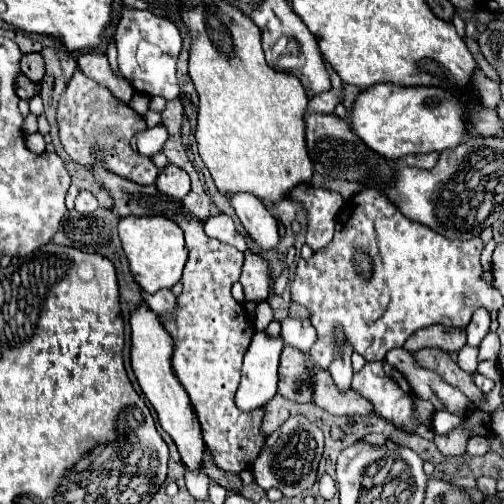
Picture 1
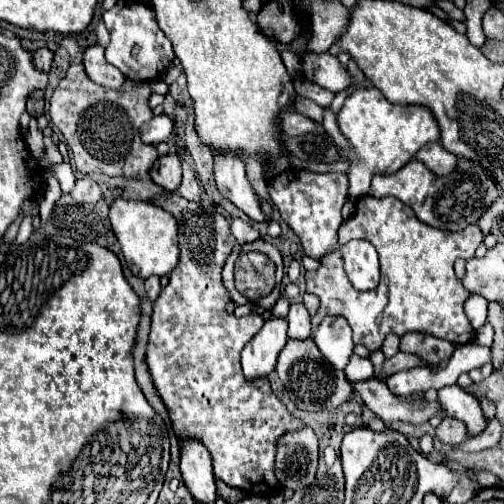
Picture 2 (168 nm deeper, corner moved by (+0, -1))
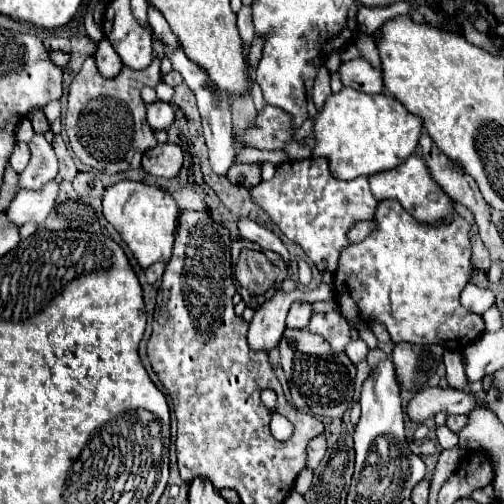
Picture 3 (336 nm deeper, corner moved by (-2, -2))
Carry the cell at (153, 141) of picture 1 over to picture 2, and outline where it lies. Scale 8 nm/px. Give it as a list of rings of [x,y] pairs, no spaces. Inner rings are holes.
[[[160,114],[160,116],[154,116],[150,122],[146,122],[140,128],[140,136],[146,144],[158,144],[158,142],[168,140],[172,128],[174,128],[172,118],[166,114]]]

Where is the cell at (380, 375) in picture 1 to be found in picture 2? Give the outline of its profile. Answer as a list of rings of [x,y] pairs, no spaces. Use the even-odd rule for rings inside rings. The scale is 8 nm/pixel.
[[[352,354],[344,372],[348,380],[370,380],[374,376],[374,366],[368,358],[360,358],[358,354]]]

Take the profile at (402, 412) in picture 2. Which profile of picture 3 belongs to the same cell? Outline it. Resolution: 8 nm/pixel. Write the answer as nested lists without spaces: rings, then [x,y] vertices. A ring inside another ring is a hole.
[[[428,387],[412,395],[410,405],[408,405],[408,417],[414,423],[422,423],[440,411],[446,411],[448,415],[460,415],[460,413],[466,415],[468,409],[476,405],[476,401],[484,403],[474,393],[458,393],[456,389],[450,389],[450,387],[448,389]]]

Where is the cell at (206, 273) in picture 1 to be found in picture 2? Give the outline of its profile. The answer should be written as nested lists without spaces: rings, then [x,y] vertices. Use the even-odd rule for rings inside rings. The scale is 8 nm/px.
[[[178,192],[164,194],[152,202],[168,210],[178,220],[180,240],[186,240],[186,242],[180,242],[186,246],[180,246],[184,252],[180,254],[180,260],[174,272],[170,272],[168,286],[160,292],[158,300],[154,302],[150,342],[146,350],[146,364],[150,370],[152,382],[168,408],[174,434],[180,440],[194,438],[208,448],[216,478],[220,478],[232,488],[244,490],[246,494],[272,498],[274,494],[282,492],[280,482],[274,474],[276,442],[286,432],[296,432],[304,428],[304,422],[286,410],[282,400],[270,388],[268,380],[254,380],[254,384],[250,384],[250,380],[242,376],[240,352],[250,342],[250,338],[262,328],[264,320],[262,316],[256,316],[256,314],[246,316],[246,318],[236,318],[226,312],[226,306],[230,304],[230,296],[222,284],[222,266],[226,258],[230,256],[232,248],[236,246],[236,240],[232,232],[228,230],[230,220],[218,212],[208,214],[200,204],[190,204],[190,200],[182,198]]]

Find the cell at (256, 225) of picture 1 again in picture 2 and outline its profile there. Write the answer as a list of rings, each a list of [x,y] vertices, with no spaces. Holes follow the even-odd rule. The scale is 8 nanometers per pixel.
[[[214,152],[214,180],[222,196],[236,204],[252,220],[266,220],[266,216],[260,210],[258,196],[246,180],[244,162],[240,156],[234,156],[234,152]]]

